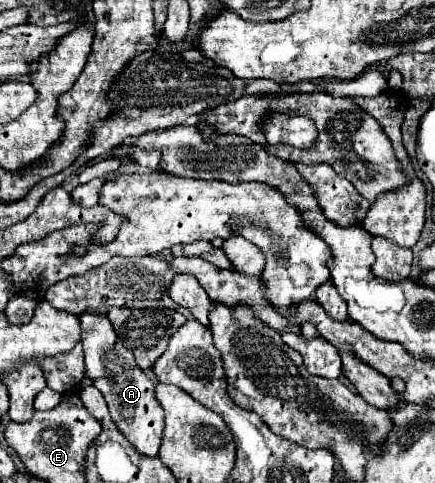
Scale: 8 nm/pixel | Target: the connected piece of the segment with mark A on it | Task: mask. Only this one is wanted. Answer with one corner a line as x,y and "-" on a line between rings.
84,312
80,316
80,324
86,376
90,376
94,386
104,394
112,420
116,422
120,432
130,440
130,444
146,456
156,456
164,430
164,408
156,400
154,382
136,366
134,354
126,350
124,344
118,340
116,332
112,332
114,328
106,316

